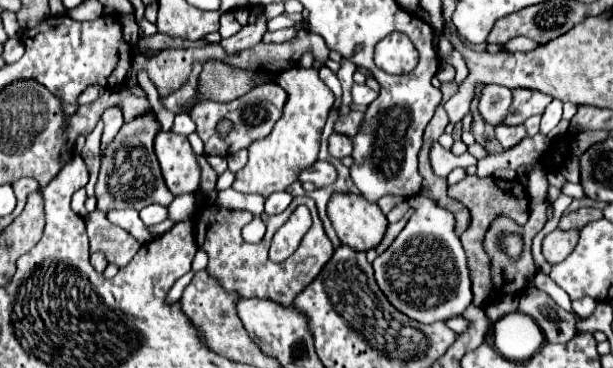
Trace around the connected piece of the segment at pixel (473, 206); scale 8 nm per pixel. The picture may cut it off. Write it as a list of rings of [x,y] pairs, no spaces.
[[[468,175],[464,177],[460,183],[448,187],[448,195],[450,199],[460,201],[462,205],[466,205],[466,209],[470,211],[470,225],[468,229],[460,235],[460,241],[468,261],[470,261],[470,275],[472,275],[472,291],[474,291],[474,305],[478,307],[486,307],[492,299],[494,299],[494,287],[492,287],[492,273],[490,273],[490,255],[484,251],[484,235],[490,229],[492,221],[500,215],[510,217],[512,221],[516,221],[518,225],[524,225],[528,221],[528,197],[526,191],[522,189],[522,185],[518,181],[502,181],[496,177],[476,177],[476,175]]]

